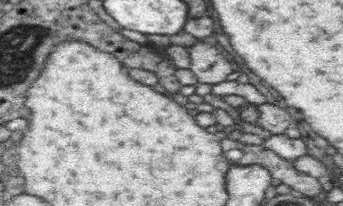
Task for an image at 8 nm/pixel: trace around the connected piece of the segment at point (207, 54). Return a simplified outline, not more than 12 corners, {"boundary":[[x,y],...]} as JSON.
{"boundary":[[198,40],[187,49],[199,83],[217,85],[233,72],[214,46]]}

